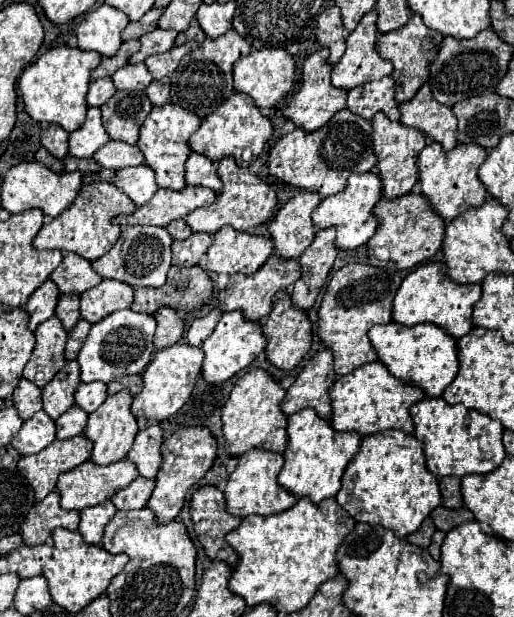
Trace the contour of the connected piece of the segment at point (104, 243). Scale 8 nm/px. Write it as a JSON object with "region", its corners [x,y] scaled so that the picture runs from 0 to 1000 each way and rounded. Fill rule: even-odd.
{"region":[[[179,297],[179,300],[163,300],[148,319],[148,326],[109,355],[97,355],[86,371],[78,371],[78,378],[66,387],[70,404],[121,404],[121,407],[144,407],[175,423],[195,420],[198,413],[206,413],[218,397],[230,391],[233,384],[233,365],[222,365],[218,355],[226,348],[237,345],[257,345],[265,339],[261,326],[249,326],[253,319],[241,316],[241,310],[233,310],[222,297]]]}

